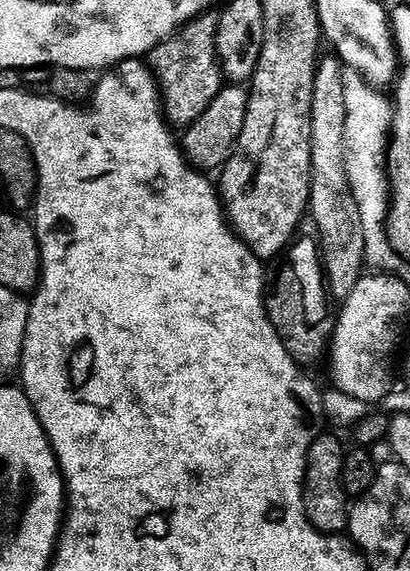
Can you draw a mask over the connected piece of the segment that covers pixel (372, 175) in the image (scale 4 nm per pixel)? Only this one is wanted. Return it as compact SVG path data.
M342 69L343 106L346 108L343 138L345 143L345 170L349 178L350 191L357 202L361 217L361 230L371 243L382 241L385 220L389 213L389 185L384 168L389 124L391 121L391 102L383 98L378 87L361 77L357 70Z

